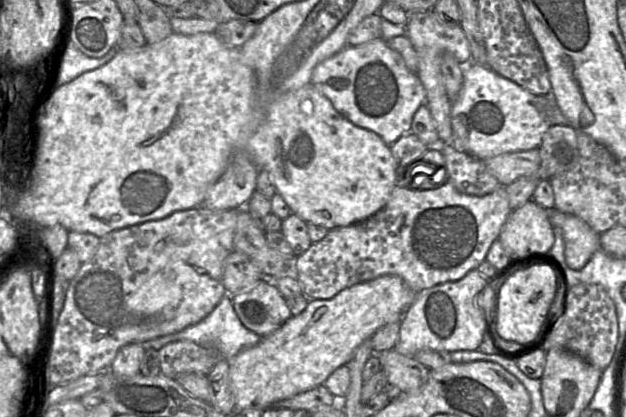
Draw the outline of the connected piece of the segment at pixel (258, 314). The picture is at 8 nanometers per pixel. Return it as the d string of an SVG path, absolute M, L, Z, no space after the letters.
M265 277L253 288L232 296L232 303L242 324L259 336L273 333L292 316L286 299Z

